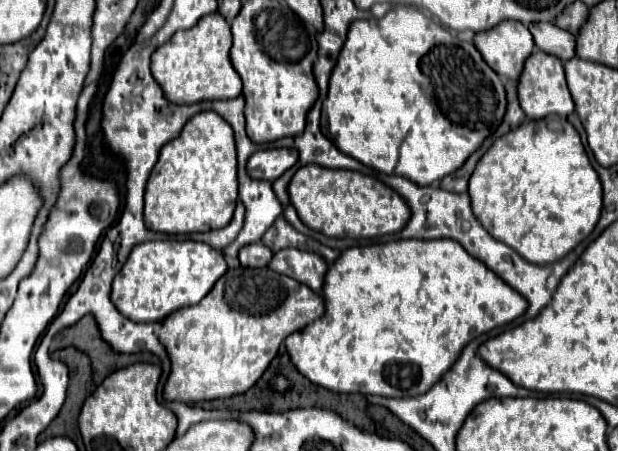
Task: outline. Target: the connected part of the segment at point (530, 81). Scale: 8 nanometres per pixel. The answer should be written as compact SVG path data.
M535 49L535 53L529 55L529 61L525 61L525 69L521 71L519 85L517 85L517 95L519 95L521 109L525 111L525 115L529 119L541 119L541 117L551 115L551 113L567 117L575 109L571 93L567 89L561 59L553 57L549 53L541 53L539 49Z

